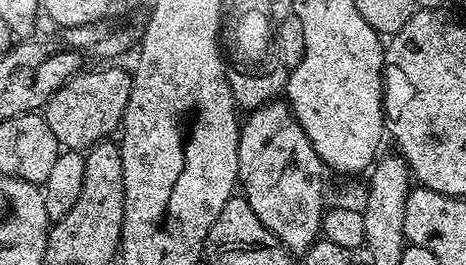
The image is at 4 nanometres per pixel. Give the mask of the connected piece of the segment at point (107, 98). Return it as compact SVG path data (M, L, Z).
M108 64L103 67L105 70L88 70L85 74L73 73L44 105L42 116L65 151L87 151L96 142L111 139L121 129L132 91L132 75L116 65L120 64Z

